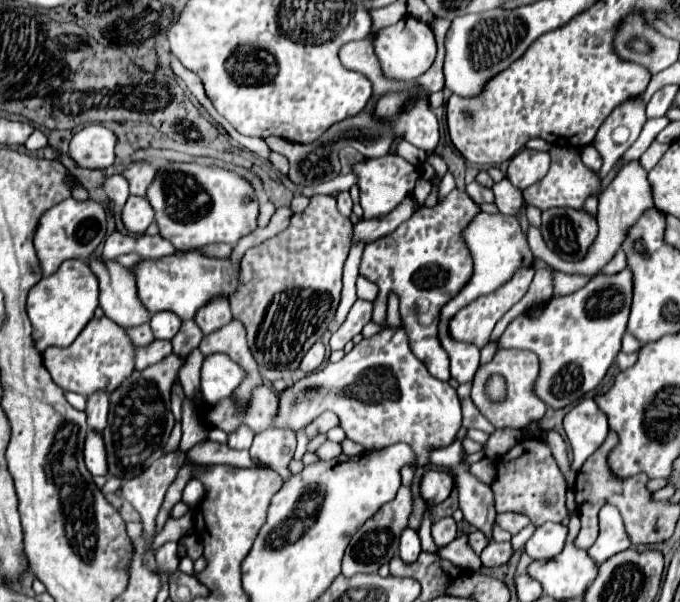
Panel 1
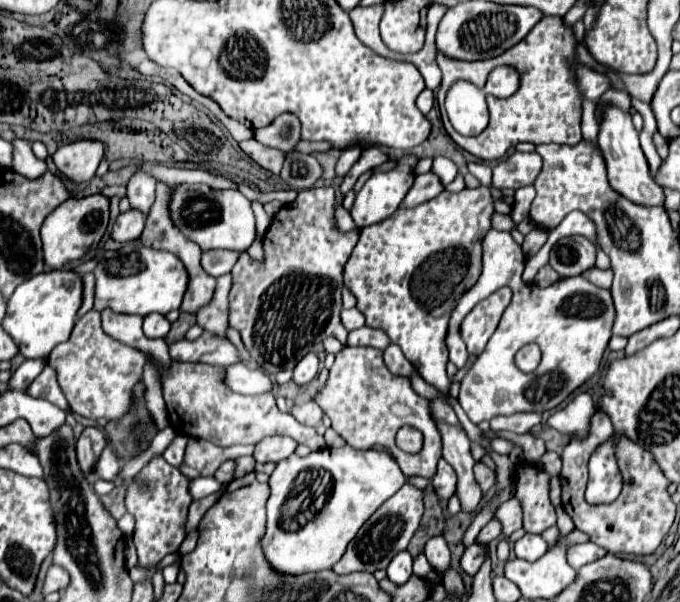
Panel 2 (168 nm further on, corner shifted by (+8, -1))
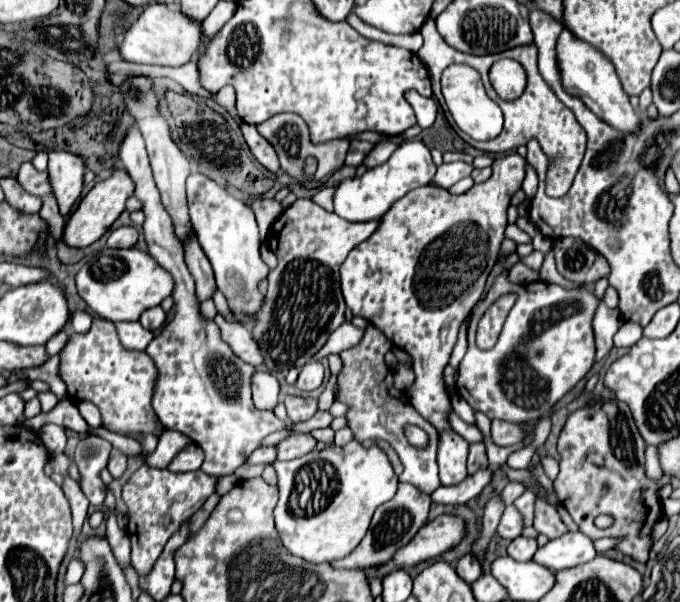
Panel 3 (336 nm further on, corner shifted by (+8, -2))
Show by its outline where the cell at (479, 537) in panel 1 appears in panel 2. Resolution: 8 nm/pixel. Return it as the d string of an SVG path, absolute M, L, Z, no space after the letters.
M491 519L481 531L479 531L479 535L477 535L477 541L479 543L491 543L493 539L497 539L497 537L501 537L501 525L499 525L499 521L495 523L495 519Z

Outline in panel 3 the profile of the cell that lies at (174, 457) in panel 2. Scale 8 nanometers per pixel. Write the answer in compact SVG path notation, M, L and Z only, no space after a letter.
M189 444L185 450L181 450L173 462L169 464L171 472L189 472L197 470L203 464L203 450L197 444Z

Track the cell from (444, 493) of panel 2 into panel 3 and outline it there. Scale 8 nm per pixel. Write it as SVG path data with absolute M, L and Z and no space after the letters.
M441 432L439 434L439 478L443 486L459 484L467 476L467 440L457 432Z

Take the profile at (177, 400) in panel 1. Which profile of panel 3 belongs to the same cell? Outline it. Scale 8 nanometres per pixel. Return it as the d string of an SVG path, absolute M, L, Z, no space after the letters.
M117 322L115 326L127 350L145 350L153 340L153 332L145 330L139 322Z

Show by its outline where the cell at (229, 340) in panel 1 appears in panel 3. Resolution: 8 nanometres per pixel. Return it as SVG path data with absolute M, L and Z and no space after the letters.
M195 234L185 242L185 262L187 262L189 272L195 278L199 300L203 302L203 300L211 298L217 286L215 286L215 278L213 278L211 264L207 260L203 248L197 244L197 236Z

